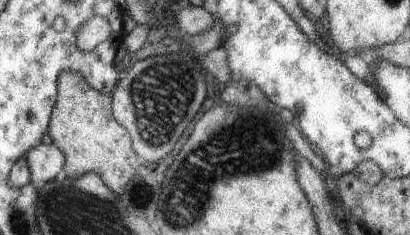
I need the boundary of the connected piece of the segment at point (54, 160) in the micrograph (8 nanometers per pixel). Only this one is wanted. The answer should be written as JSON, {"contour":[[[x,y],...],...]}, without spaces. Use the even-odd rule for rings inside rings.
{"contour":[[[53,144],[33,146],[23,154],[31,170],[31,182],[42,185],[62,176],[65,163],[63,152]]]}

